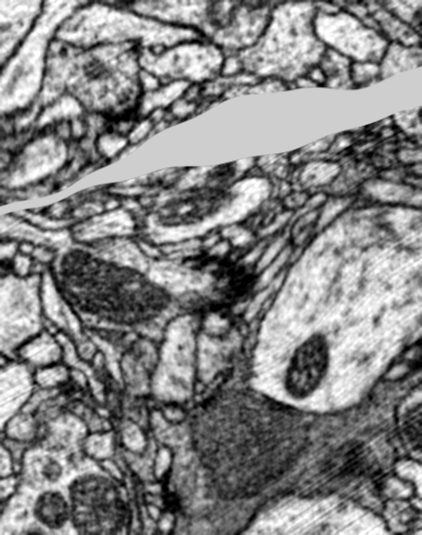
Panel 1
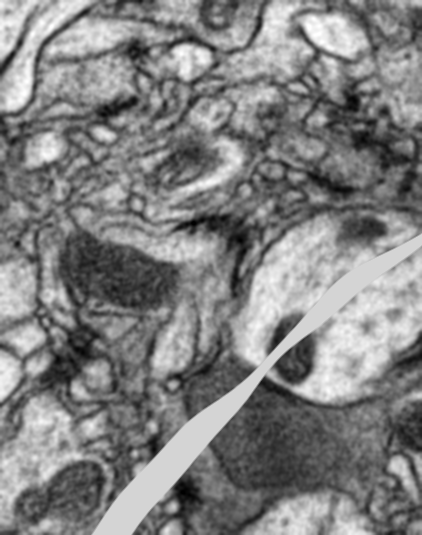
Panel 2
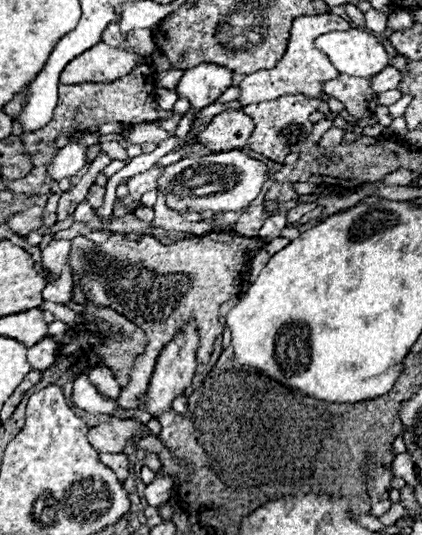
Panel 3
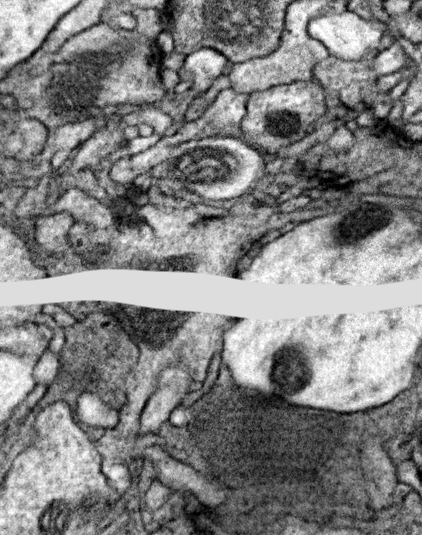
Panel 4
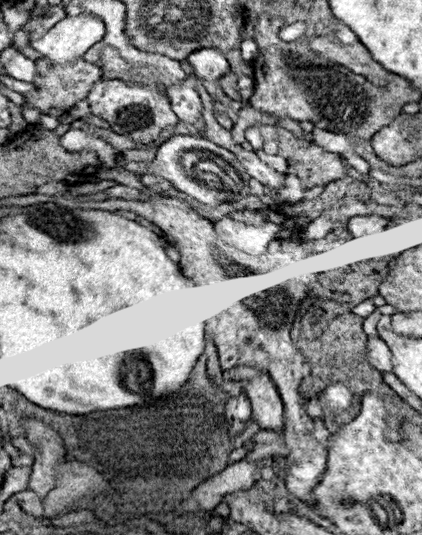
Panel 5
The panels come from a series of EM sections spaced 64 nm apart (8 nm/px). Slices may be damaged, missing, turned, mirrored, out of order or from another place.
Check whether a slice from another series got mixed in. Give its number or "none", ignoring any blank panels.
none

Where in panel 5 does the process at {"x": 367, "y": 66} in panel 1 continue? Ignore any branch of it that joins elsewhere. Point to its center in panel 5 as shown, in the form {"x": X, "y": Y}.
{"x": 17, "y": 67}

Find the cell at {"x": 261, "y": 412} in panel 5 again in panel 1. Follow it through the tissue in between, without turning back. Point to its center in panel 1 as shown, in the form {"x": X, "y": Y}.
{"x": 176, "y": 360}

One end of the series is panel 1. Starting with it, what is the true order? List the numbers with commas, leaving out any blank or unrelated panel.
1, 2, 3, 4, 5

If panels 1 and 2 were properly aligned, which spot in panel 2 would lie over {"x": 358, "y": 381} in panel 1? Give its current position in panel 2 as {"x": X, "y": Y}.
{"x": 348, "y": 378}

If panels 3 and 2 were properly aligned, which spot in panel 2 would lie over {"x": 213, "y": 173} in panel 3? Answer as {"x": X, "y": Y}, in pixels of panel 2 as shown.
{"x": 200, "y": 154}

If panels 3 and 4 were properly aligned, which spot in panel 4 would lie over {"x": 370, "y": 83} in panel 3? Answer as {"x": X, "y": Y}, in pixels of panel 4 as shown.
{"x": 366, "y": 69}

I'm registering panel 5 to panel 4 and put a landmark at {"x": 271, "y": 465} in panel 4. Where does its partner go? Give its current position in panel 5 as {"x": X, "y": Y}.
{"x": 158, "y": 465}

